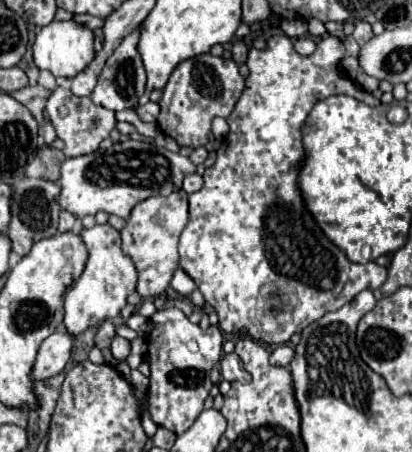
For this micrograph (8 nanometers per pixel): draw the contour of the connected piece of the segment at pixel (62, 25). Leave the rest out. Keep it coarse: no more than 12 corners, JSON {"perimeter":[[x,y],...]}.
{"perimeter":[[52,21],[34,41],[34,63],[76,77],[94,59],[94,33]]}

